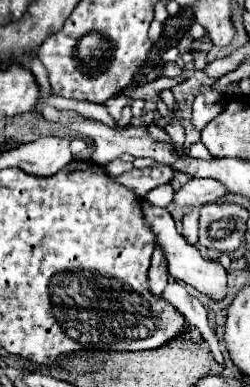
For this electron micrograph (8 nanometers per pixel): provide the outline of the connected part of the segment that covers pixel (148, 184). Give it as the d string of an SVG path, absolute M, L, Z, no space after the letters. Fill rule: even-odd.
M154 165L154 167L146 167L146 169L132 169L130 173L124 173L124 175L110 175L108 171L104 171L104 173L114 183L120 183L120 185L128 187L130 191L134 191L136 197L140 197L140 199L148 191L152 191L154 187L164 185L164 183L172 181L172 177L174 177L172 167L164 167L164 165Z

